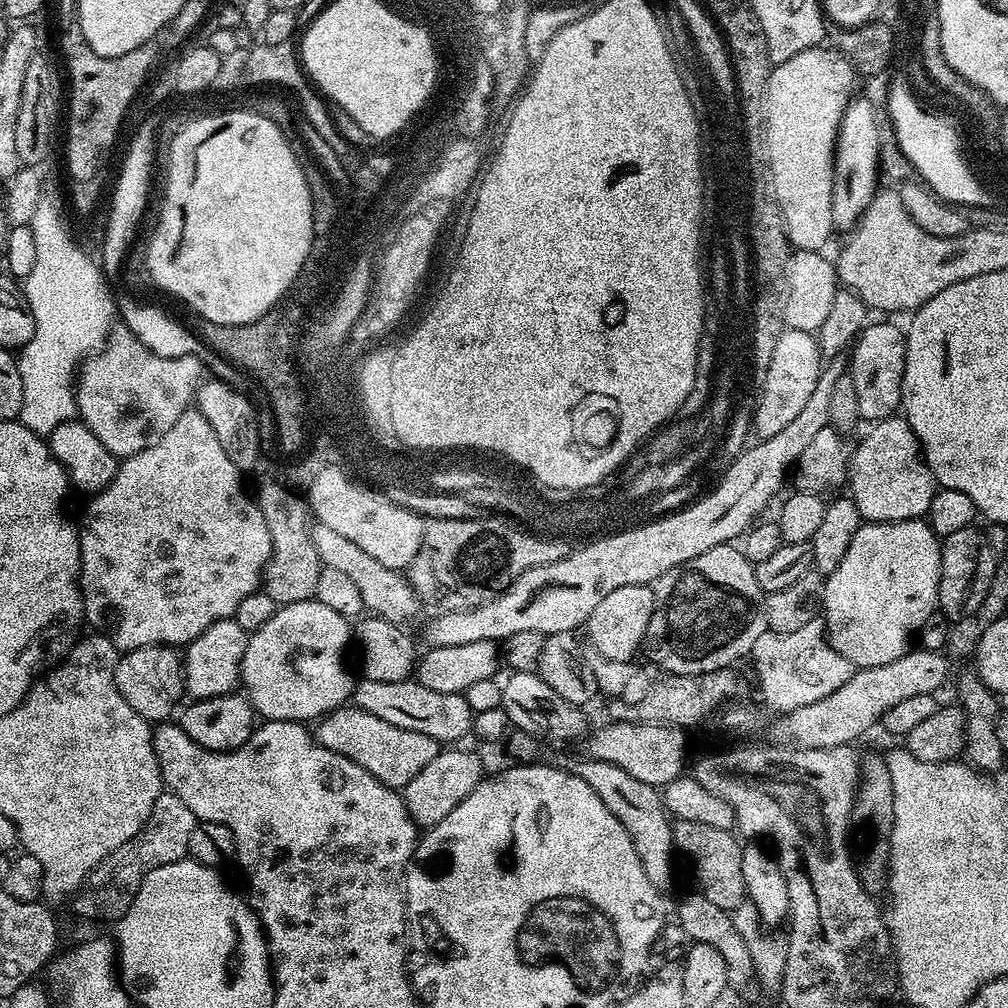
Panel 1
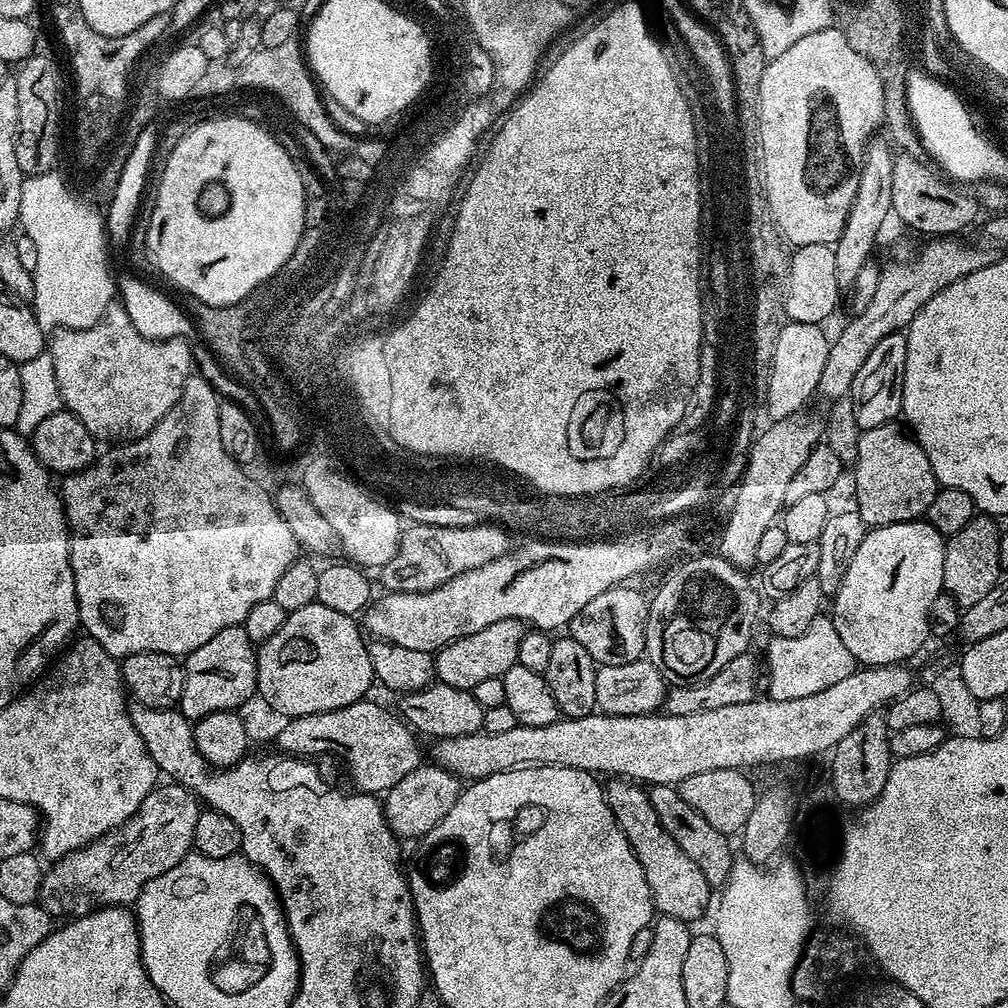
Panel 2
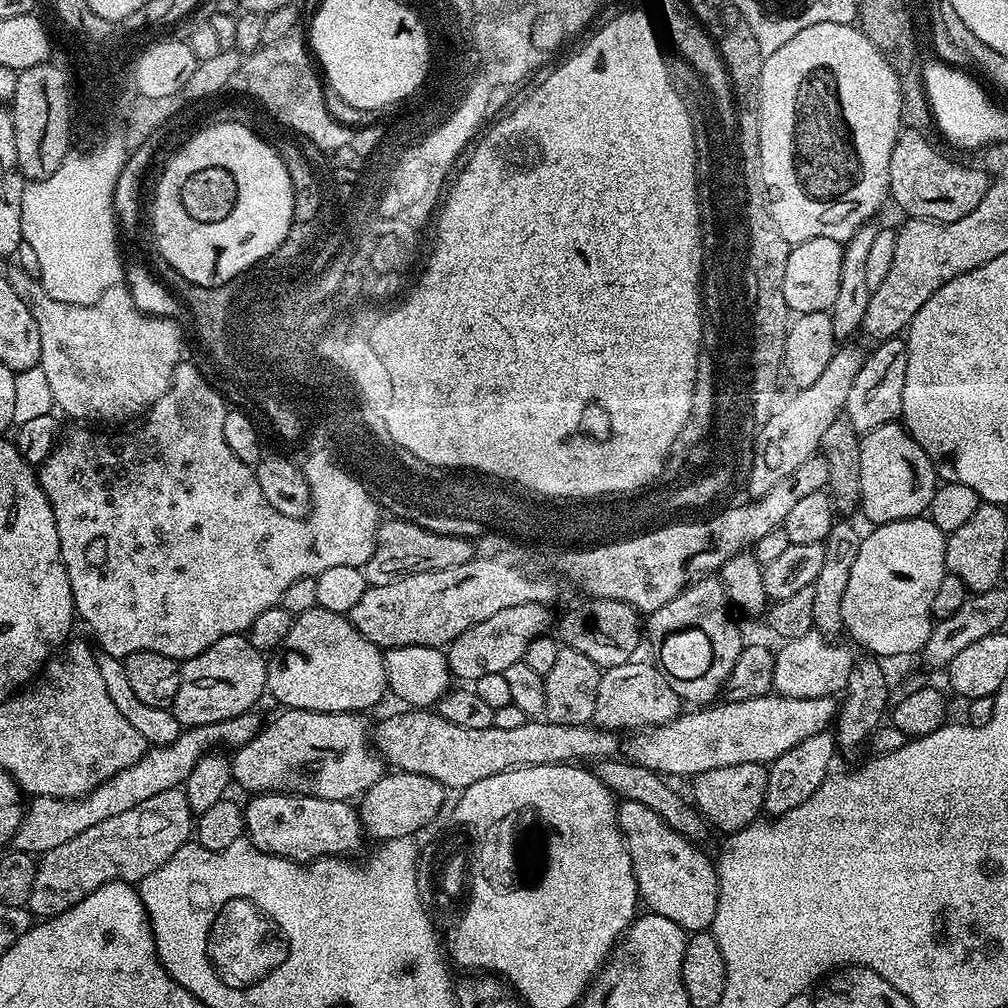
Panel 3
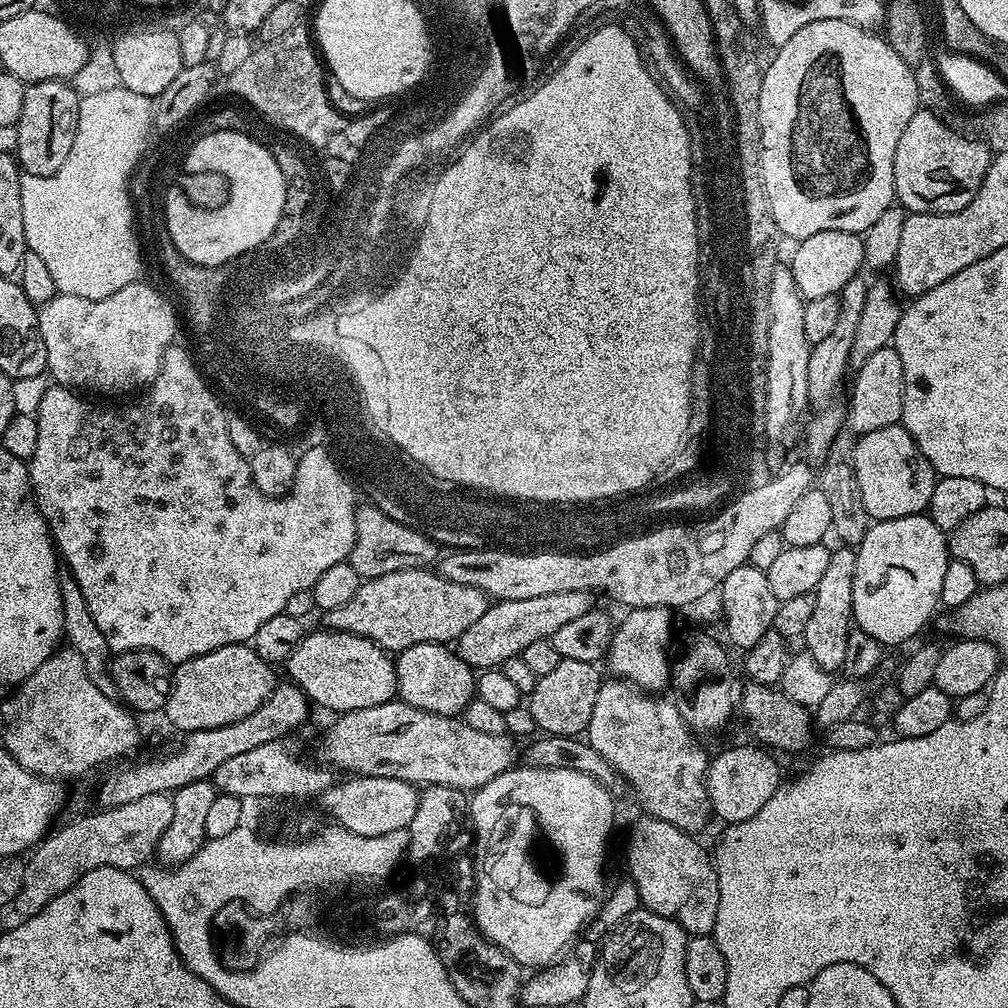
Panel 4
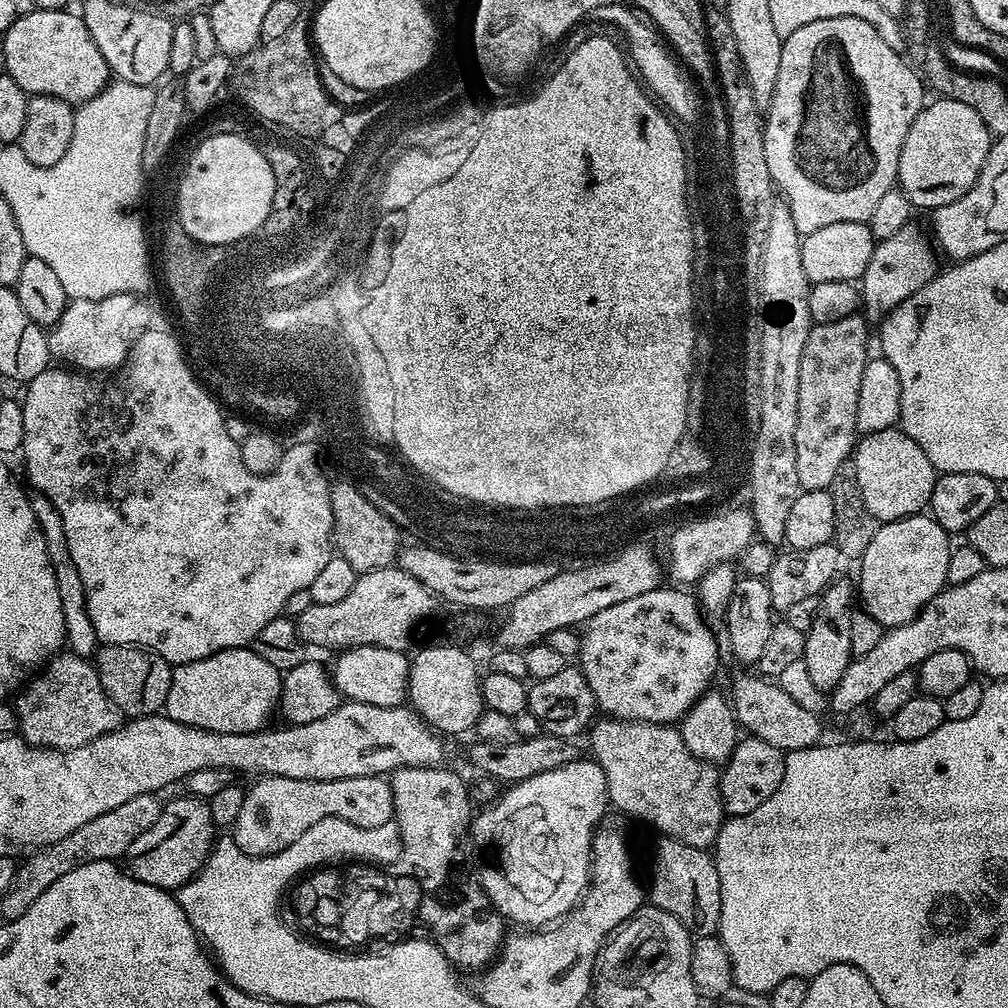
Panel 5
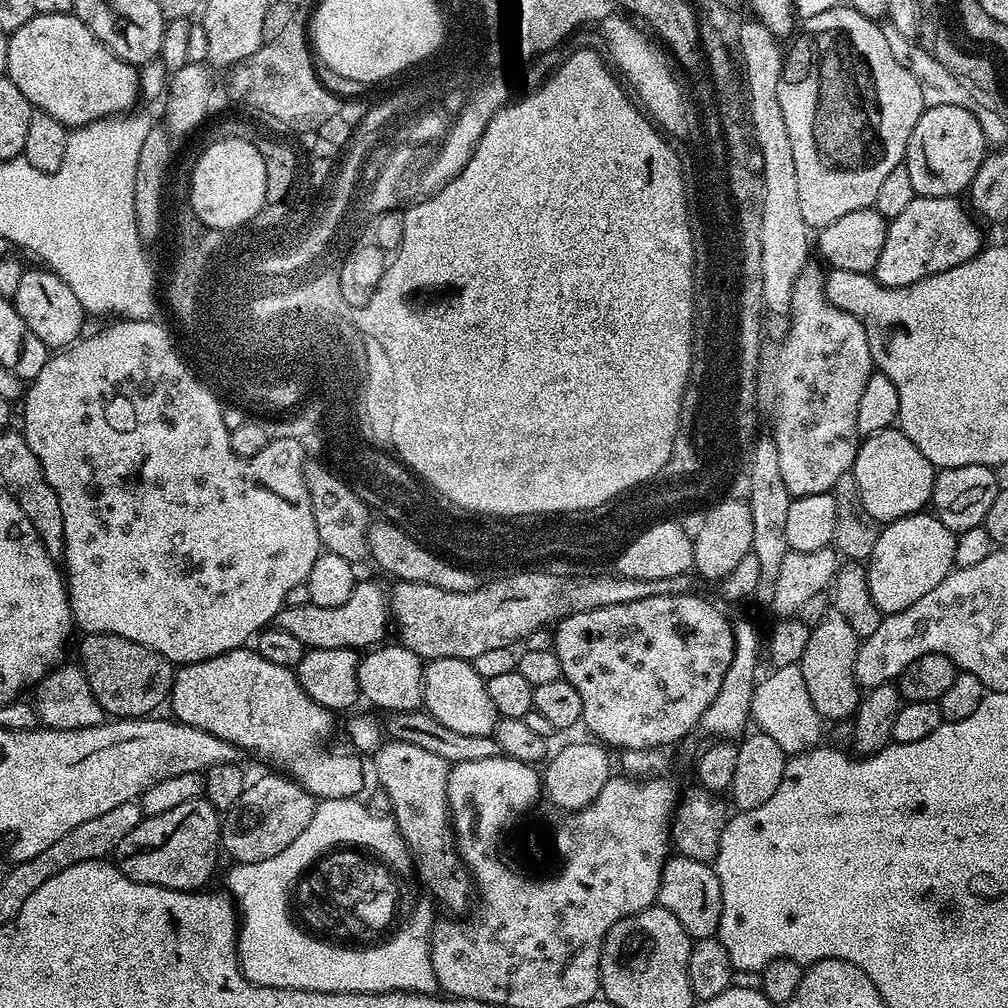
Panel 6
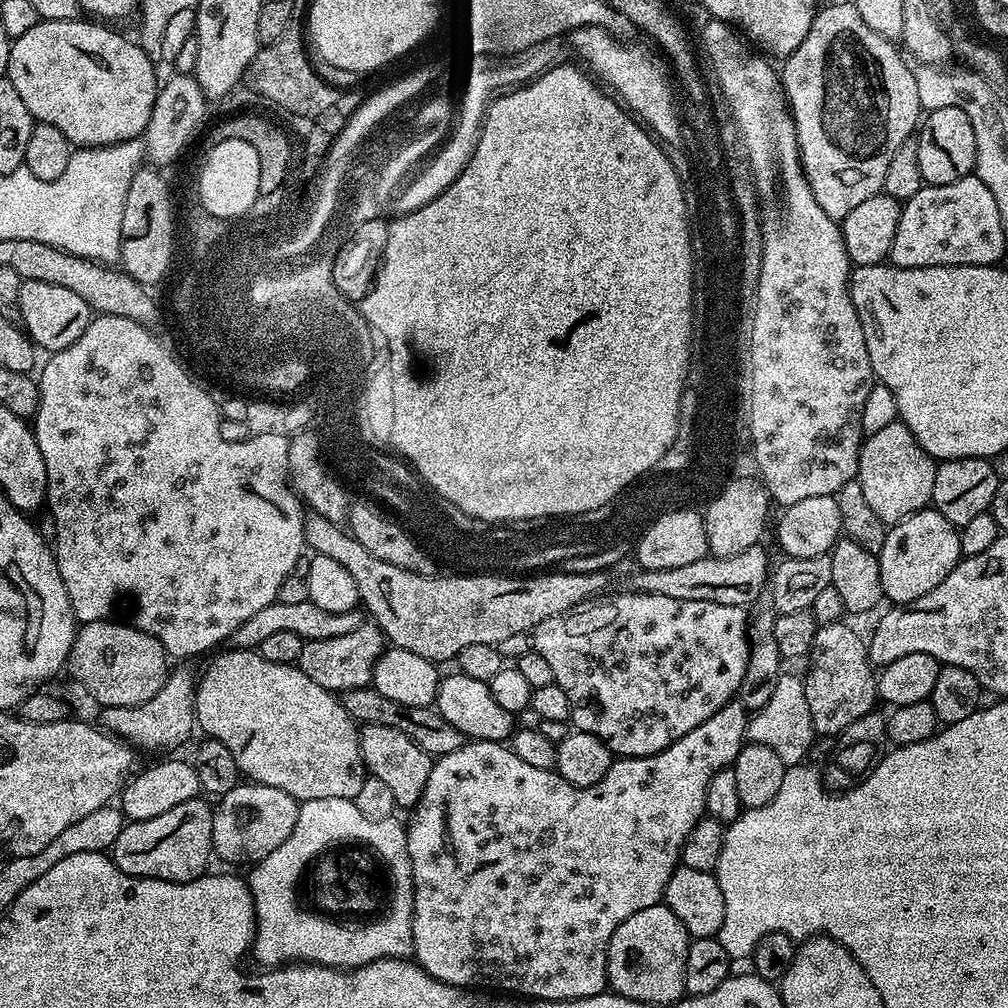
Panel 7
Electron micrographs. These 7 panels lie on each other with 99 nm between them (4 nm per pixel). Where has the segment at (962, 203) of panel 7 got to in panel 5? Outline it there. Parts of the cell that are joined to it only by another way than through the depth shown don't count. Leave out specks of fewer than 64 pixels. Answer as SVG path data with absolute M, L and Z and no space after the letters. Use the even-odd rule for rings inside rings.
M916 222L902 226L898 234L890 234L890 238L879 241L874 254L870 254L870 262L866 265L864 275L858 281L863 315L869 321L879 322L899 304L906 302L910 294L922 290L926 282L936 277L936 256L938 257L938 252L929 233L925 229L923 232Z

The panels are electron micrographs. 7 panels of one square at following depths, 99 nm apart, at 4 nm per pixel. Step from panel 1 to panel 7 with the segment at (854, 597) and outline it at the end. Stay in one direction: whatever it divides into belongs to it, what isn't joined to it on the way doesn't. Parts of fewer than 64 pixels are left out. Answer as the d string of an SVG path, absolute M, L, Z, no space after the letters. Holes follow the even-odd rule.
M929 506L910 514L904 520L888 528L888 537L878 554L880 561L880 577L882 578L883 599L896 606L907 606L922 598L922 594L930 594L950 570L959 564L960 534L957 525L952 524Z

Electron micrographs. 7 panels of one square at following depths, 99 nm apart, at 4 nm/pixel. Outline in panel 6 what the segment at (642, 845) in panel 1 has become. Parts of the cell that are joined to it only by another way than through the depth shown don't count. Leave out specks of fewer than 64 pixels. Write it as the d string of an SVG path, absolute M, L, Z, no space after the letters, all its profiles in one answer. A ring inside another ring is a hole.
M673 855L664 864L660 879L659 907L670 910L678 922L688 931L693 941L707 936L716 936L720 931L722 918L722 886L711 863L703 864L694 858Z

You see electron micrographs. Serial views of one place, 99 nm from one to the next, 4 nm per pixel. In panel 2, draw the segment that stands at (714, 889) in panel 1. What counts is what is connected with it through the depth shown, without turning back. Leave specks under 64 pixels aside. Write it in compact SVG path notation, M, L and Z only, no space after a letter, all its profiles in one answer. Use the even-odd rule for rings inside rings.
M653 784L647 789L647 794L650 806L654 806L654 814L658 814L666 834L670 834L670 838L674 838L674 842L682 846L682 851L692 859L694 866L702 870L702 875L708 884L723 886L730 878L730 870L734 863L733 841L718 830L714 830L714 826L710 826L710 822L706 822L706 818L702 818L702 814L698 814L694 806L688 805L682 798L679 787L670 784Z

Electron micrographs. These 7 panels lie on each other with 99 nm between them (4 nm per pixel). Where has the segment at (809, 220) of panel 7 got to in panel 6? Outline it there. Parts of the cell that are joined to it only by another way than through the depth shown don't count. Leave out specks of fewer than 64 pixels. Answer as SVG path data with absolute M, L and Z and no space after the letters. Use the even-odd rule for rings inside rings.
M819 283L812 284L809 288L797 286L792 292L792 307L790 309L790 317L792 316L792 325L788 328L788 337L781 342L776 348L776 354L772 361L768 364L768 369L763 373L767 381L770 382L768 392L775 393L779 399L779 408L777 408L777 440L780 441L780 459L778 466L782 466L782 482L786 482L786 490L793 498L797 496L809 496L810 494L822 494L823 492L831 492L835 488L838 478L842 478L842 474L851 472L854 462L856 461L856 452L860 448L861 434L858 430L858 402L862 399L862 394L866 390L866 382L870 382L874 371L872 363L872 355L870 354L870 342L866 330L862 326L862 322L858 322L858 318L854 318L854 314L846 314L842 310L838 310L838 306L834 306L827 298L824 297L824 289Z

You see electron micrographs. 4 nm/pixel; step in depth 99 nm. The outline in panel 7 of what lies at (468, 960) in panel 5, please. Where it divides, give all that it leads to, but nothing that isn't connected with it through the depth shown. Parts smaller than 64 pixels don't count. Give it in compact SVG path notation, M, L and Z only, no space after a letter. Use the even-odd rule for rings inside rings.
M366 724L359 729L360 753L364 759L365 769L372 772L384 783L386 791L392 795L392 800L400 808L411 810L422 798L422 790L426 790L426 778L430 778L434 760L422 746L410 742L406 734L394 730L390 726Z

